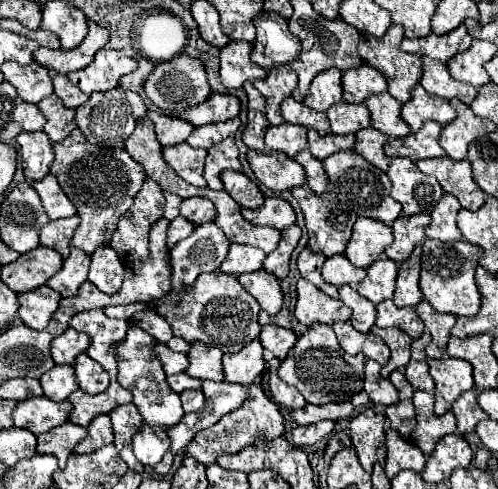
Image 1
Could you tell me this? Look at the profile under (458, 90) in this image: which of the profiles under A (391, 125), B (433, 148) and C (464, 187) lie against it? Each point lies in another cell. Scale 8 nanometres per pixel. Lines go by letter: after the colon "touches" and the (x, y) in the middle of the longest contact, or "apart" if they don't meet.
A: apart
B: apart
C: apart

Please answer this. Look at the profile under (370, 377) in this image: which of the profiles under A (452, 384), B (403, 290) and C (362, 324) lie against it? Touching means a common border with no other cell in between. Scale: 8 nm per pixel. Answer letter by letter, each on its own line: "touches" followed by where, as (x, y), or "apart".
A: apart
B: apart
C: apart

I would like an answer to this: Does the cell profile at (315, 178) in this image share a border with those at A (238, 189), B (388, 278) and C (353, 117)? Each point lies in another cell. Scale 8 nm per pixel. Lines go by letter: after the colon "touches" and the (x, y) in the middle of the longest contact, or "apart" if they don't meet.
A: apart
B: apart
C: apart

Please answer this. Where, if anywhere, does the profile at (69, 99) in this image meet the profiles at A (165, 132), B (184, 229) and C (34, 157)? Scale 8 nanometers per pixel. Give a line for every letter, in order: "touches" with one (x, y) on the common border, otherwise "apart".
A: apart
B: apart
C: apart

